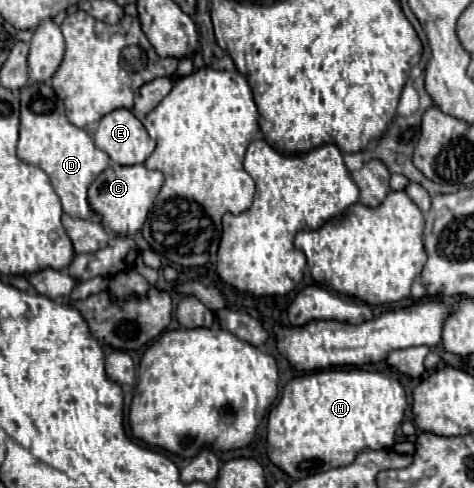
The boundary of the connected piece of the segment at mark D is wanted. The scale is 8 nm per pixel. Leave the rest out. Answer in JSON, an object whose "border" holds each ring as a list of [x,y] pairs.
{"border":[[[29,82],[19,90],[19,104],[21,126],[17,156],[27,164],[39,166],[49,176],[65,214],[69,214],[71,218],[89,218],[93,210],[87,202],[87,188],[95,180],[95,176],[99,176],[99,172],[107,168],[109,156],[93,144],[91,136],[85,130],[67,122],[65,106],[49,84]]]}

